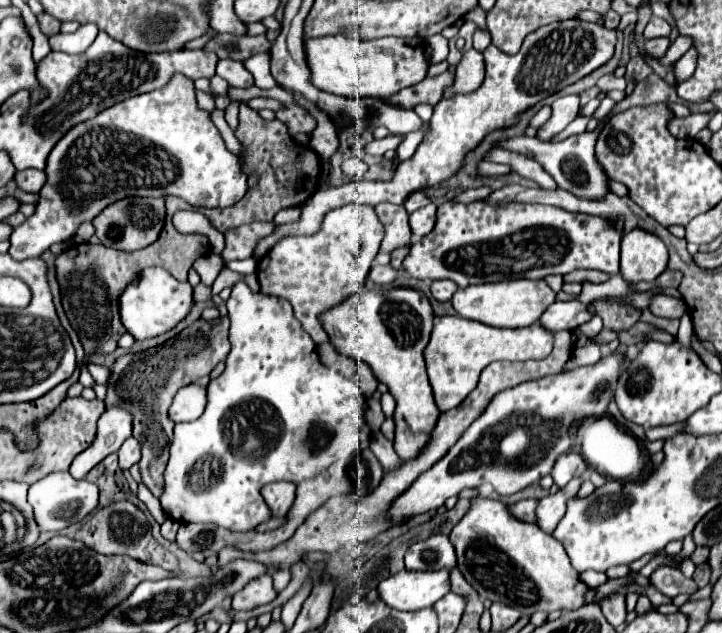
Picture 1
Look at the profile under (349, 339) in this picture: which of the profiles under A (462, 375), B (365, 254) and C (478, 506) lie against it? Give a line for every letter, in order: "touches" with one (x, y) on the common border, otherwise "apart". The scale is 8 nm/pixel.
A: touches (426, 369)
B: touches (334, 307)
C: apart

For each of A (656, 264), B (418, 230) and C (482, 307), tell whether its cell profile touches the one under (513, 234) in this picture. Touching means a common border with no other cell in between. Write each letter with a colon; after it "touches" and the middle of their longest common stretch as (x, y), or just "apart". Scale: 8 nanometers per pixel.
A: touches (619, 252)
B: touches (433, 226)
C: touches (501, 280)

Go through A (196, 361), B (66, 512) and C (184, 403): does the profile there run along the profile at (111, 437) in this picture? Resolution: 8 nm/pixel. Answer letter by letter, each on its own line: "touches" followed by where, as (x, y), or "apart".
A: touches (129, 411)
B: touches (75, 476)
C: apart

